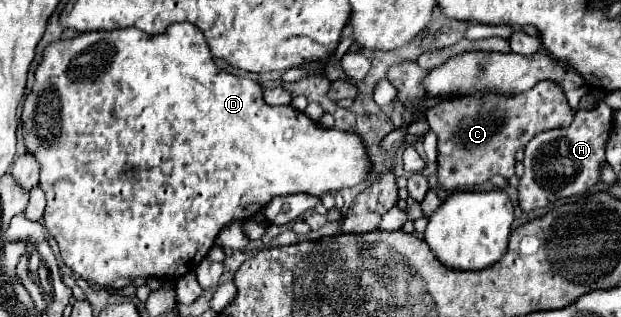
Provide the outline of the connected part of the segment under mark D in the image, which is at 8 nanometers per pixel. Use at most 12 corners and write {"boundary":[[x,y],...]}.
{"boundary":[[203,33],[49,43],[23,105],[75,275],[177,279],[369,173]]}

